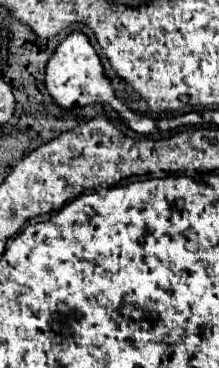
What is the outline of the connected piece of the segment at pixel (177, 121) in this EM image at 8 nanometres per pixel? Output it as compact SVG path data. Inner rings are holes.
M71 31L53 51L49 63L47 63L47 77L45 77L47 89L53 97L53 101L57 101L57 105L61 105L63 109L69 109L73 105L91 105L91 103L109 103L119 117L137 133L155 133L155 129L177 129L177 127L185 127L183 121L189 121L189 113L185 115L161 115L161 117L151 117L151 115L143 115L139 111L129 109L117 95L113 89L111 79L105 75L103 71L103 63L101 57L97 55L97 51L93 49L91 41L87 39L87 35L83 31Z

